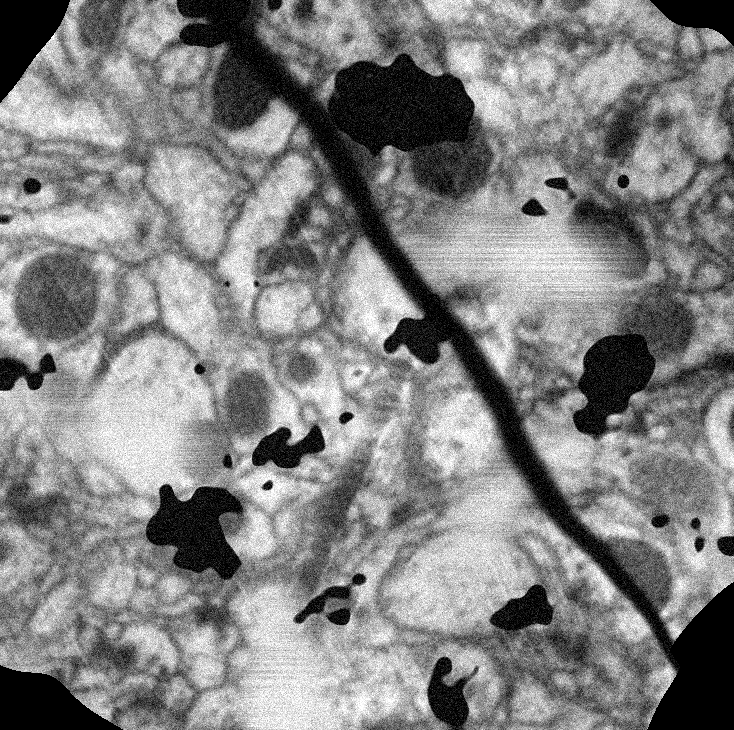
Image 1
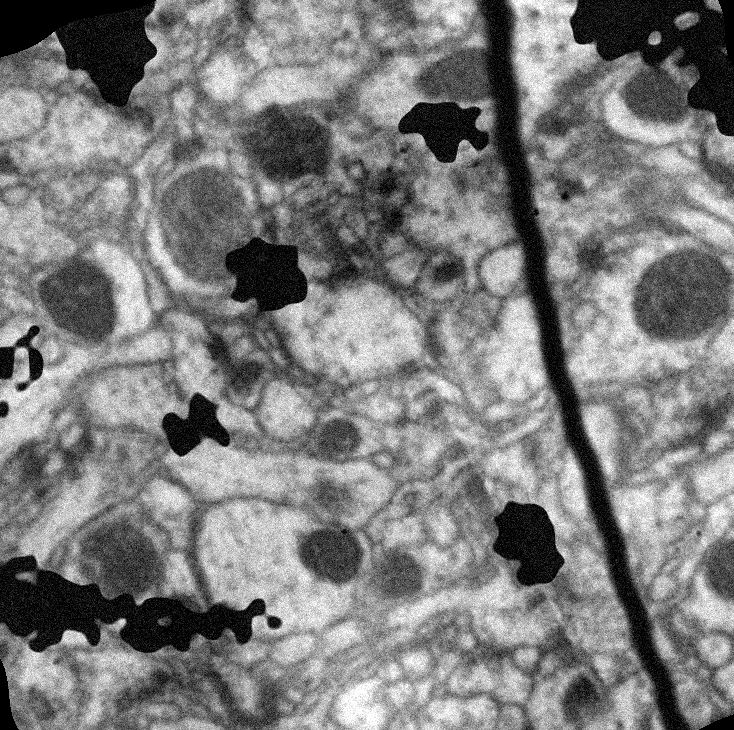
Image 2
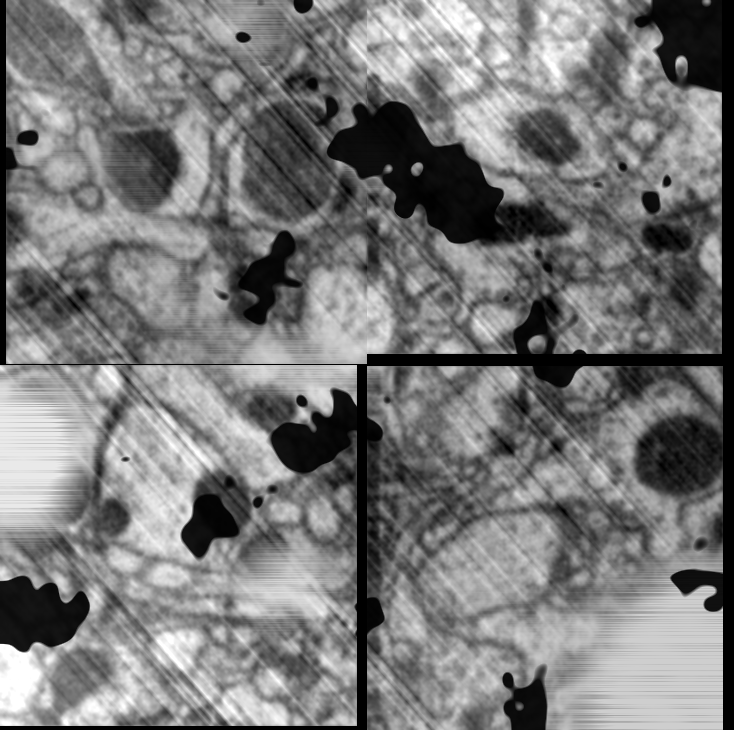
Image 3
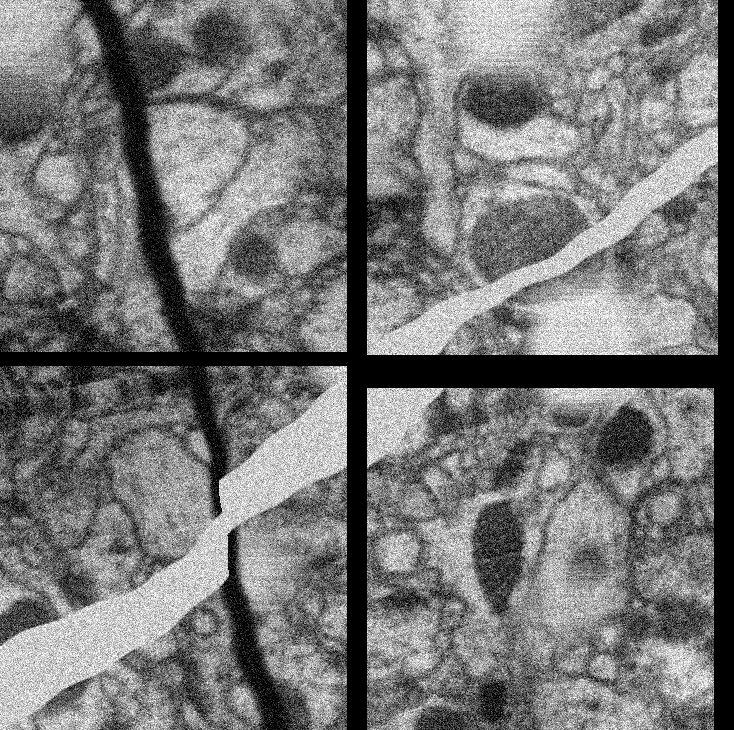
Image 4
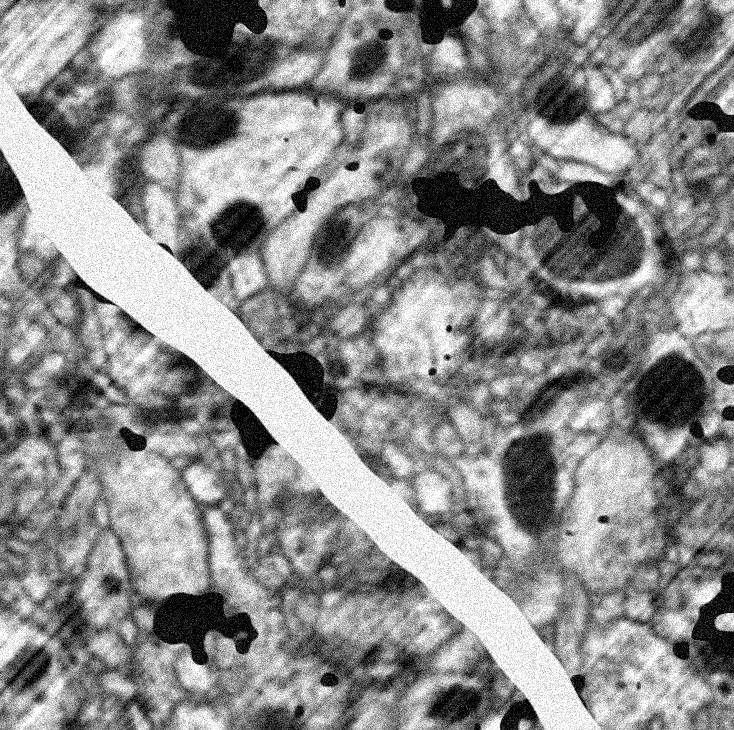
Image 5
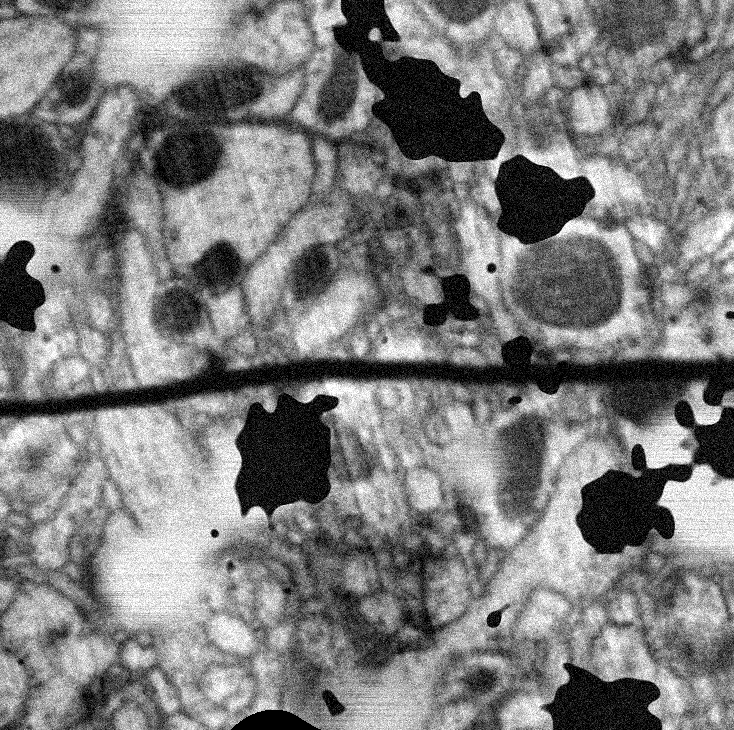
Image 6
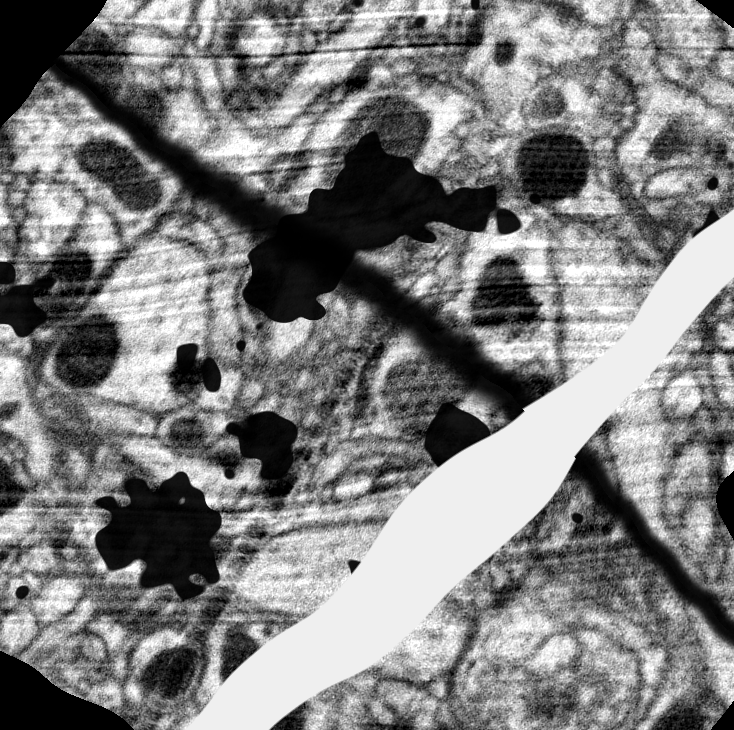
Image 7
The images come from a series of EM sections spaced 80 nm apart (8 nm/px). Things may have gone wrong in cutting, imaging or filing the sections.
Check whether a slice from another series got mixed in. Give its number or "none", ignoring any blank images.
none

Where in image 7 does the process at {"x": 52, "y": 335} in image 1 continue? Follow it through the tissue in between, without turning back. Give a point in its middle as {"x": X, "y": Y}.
{"x": 55, "y": 209}

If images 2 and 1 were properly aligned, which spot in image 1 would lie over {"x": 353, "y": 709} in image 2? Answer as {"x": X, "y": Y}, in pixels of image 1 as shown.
{"x": 99, "y": 569}

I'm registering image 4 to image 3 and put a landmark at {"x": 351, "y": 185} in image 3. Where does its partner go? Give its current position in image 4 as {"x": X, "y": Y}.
{"x": 522, "y": 323}

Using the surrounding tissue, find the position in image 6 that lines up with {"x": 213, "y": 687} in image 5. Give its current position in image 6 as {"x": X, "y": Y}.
{"x": 247, "y": 644}

